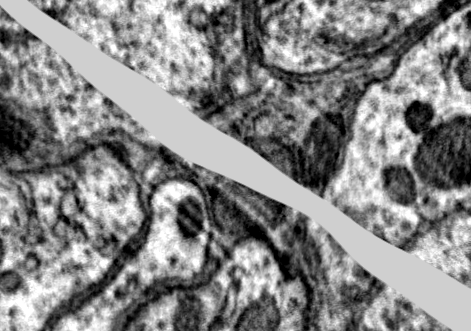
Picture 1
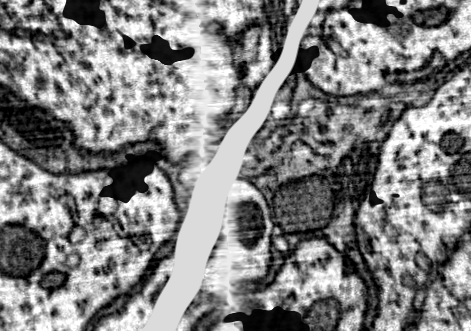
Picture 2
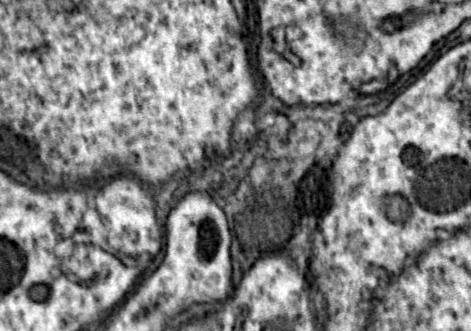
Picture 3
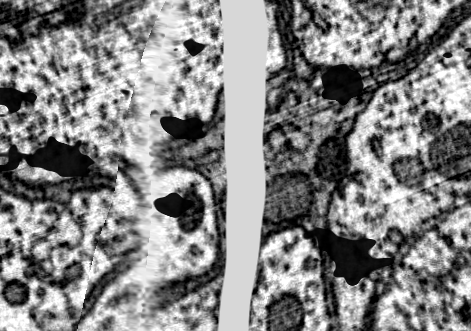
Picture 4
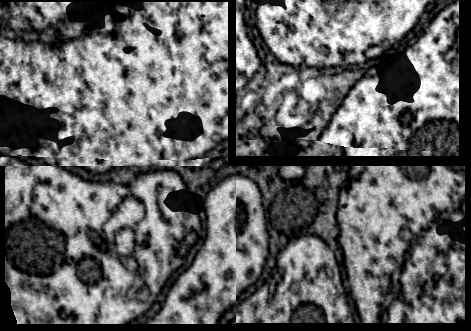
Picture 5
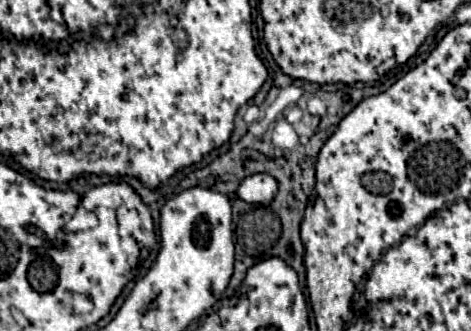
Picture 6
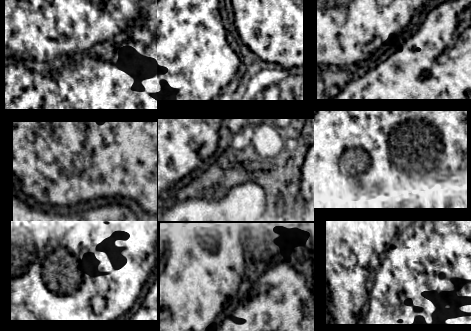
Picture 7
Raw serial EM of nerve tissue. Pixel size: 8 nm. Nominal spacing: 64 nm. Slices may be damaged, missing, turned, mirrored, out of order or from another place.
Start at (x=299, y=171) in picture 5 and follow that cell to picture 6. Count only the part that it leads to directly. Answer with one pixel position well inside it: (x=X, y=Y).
(x=259, y=189)

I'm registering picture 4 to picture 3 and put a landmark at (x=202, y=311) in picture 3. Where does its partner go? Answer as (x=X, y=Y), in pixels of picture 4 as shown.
(x=185, y=278)

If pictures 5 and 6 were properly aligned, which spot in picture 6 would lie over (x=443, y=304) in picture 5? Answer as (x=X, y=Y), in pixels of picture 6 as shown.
(x=405, y=326)

